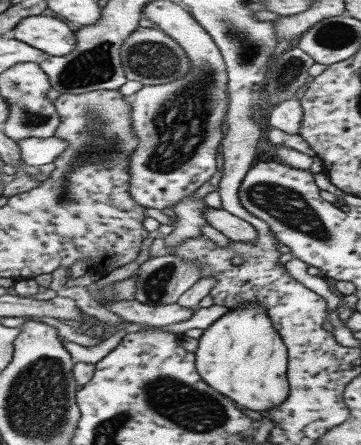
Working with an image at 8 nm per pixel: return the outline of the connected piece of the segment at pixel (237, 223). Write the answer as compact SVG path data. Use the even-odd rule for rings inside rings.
M205 206L202 212L205 221L212 228L223 234L231 242L243 242L255 245L257 232L253 226L249 225L237 216L231 215L223 209L211 209Z

